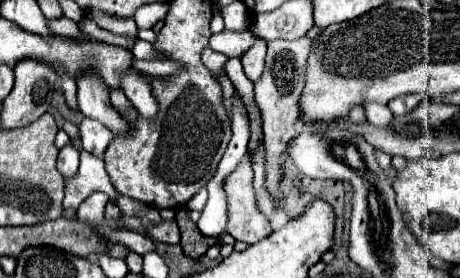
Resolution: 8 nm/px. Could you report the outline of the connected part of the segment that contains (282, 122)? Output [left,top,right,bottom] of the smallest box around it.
[254,37,312,201]

